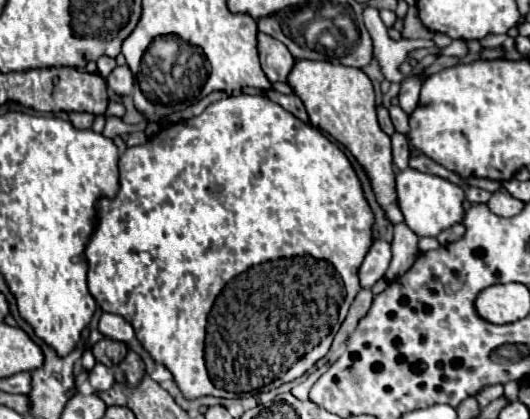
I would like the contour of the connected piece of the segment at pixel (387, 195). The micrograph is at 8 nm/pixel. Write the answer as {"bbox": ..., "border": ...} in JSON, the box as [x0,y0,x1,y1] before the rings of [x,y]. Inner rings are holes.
{"bbox":[287,60,405,224],"border":[[[295,60],[287,76],[287,84],[303,100],[311,124],[339,140],[365,168],[371,178],[377,200],[387,212],[387,218],[393,224],[403,222],[405,218],[397,206],[397,194],[393,186],[395,174],[391,160],[391,140],[377,124],[373,84],[363,74],[363,70],[321,60]]]}

